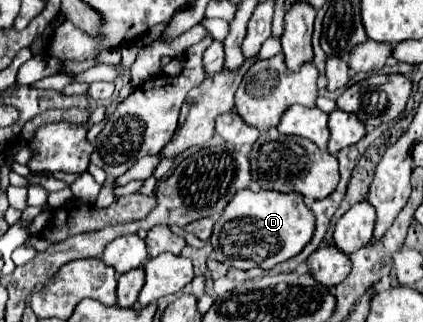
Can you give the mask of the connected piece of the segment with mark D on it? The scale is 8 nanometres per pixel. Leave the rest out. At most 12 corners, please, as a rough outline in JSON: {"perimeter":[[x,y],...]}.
{"perimeter":[[238,191],[214,223],[236,269],[298,255],[314,233],[300,193]]}

